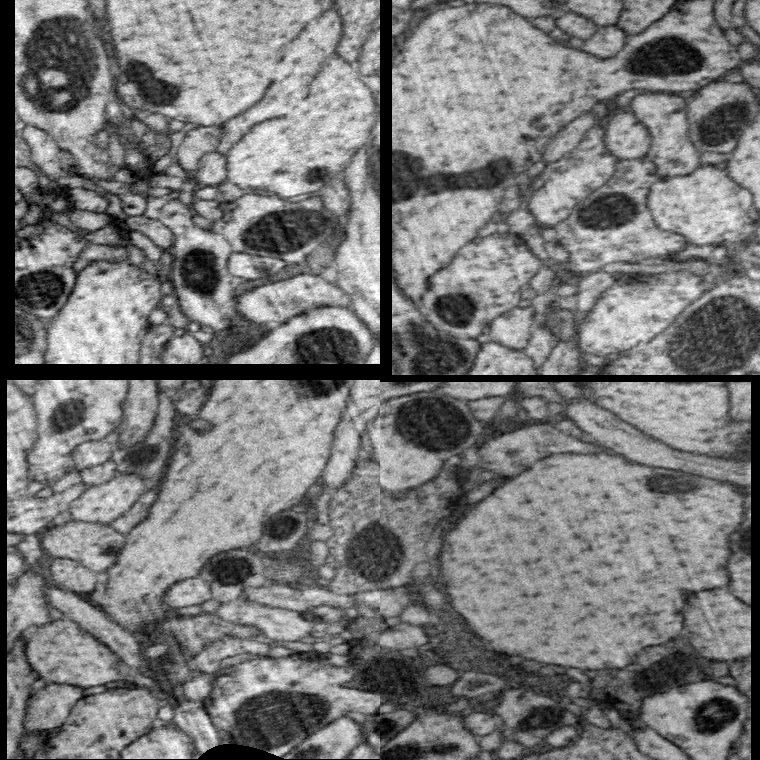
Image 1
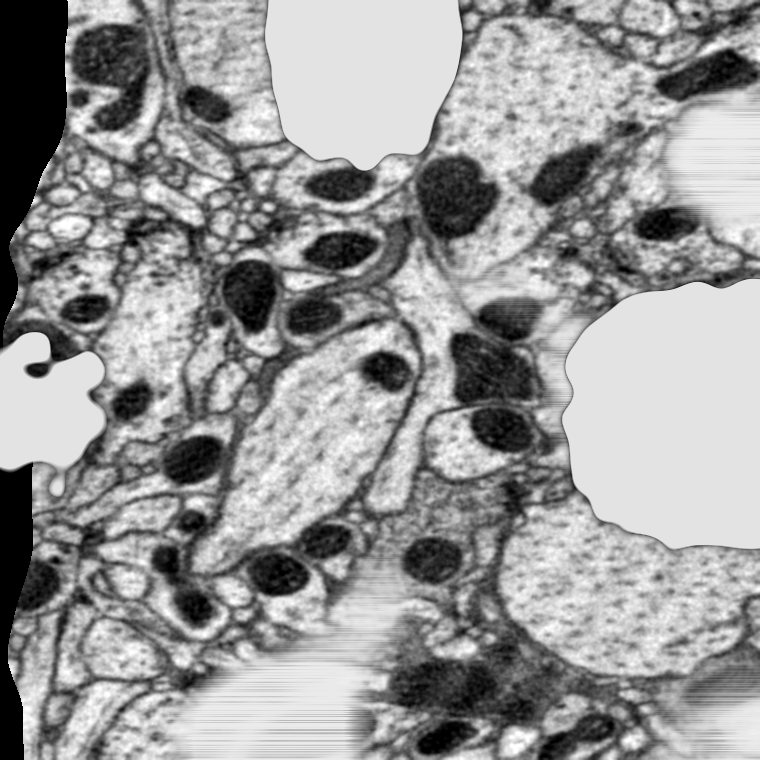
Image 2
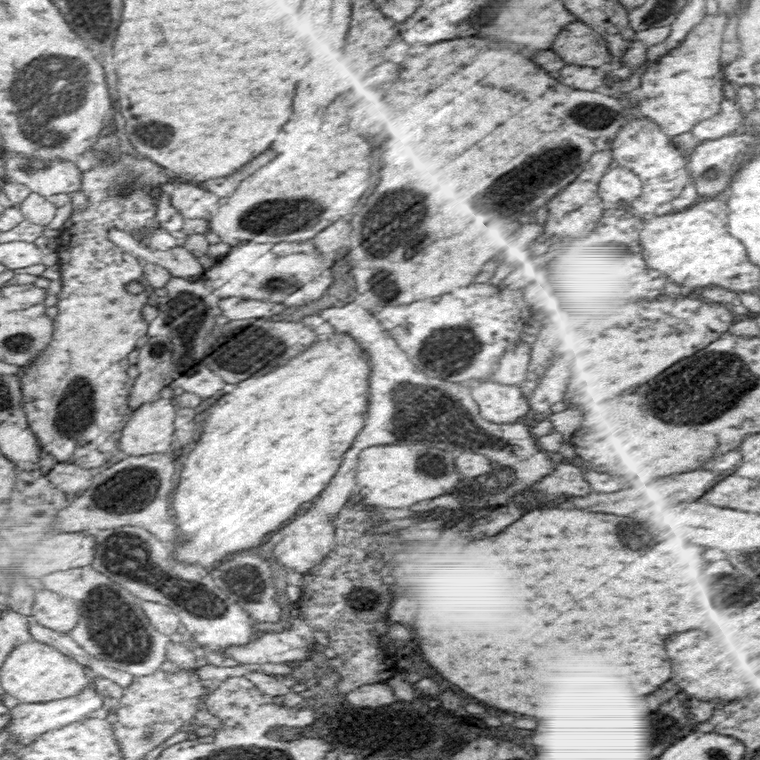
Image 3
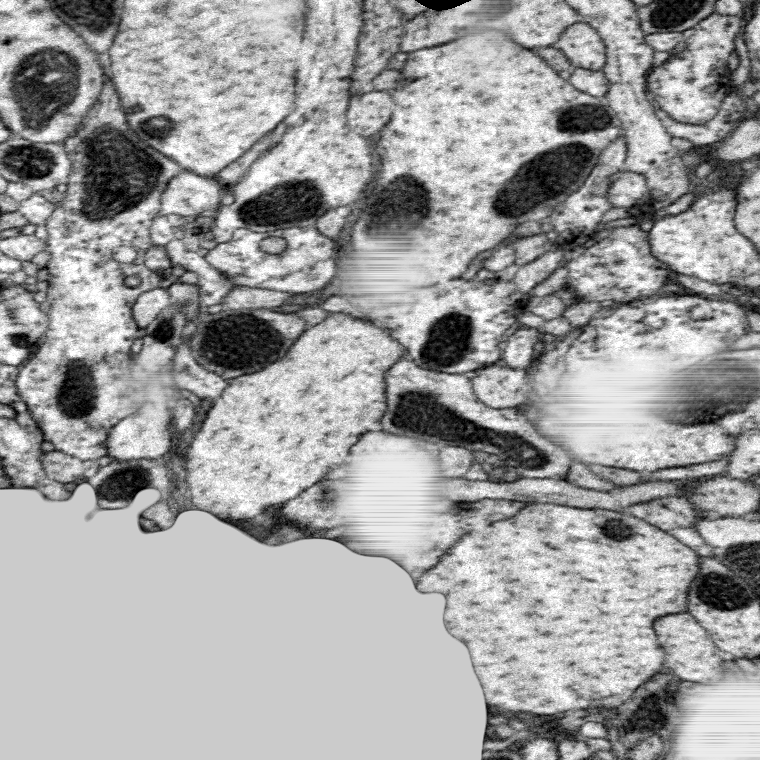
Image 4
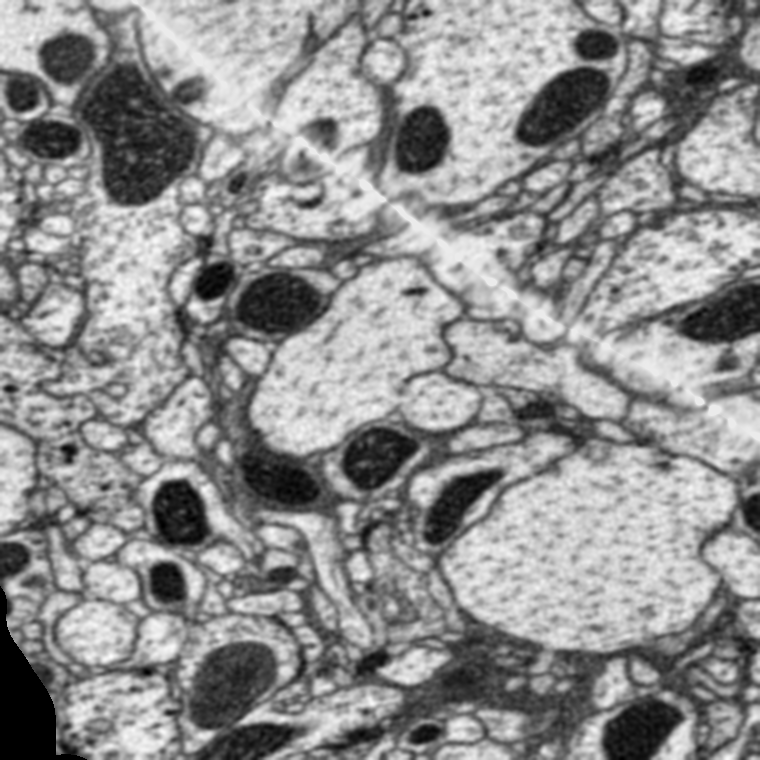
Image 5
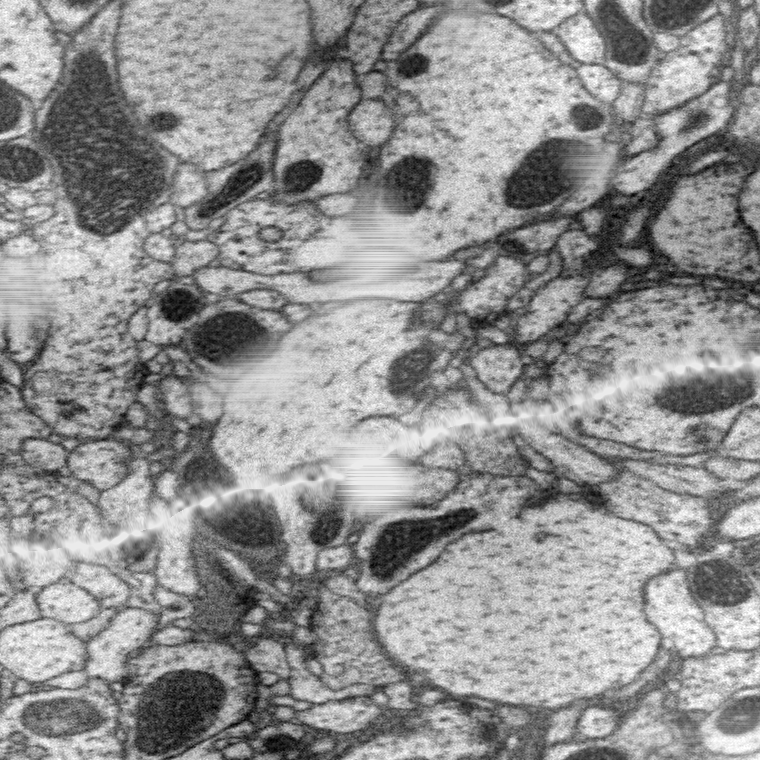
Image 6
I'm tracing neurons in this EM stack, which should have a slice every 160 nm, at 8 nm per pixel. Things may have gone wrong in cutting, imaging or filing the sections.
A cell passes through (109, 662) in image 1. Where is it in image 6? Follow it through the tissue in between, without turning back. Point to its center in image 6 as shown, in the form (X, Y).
(37, 650)

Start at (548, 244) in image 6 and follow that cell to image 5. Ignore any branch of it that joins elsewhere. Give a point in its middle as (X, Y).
(545, 179)

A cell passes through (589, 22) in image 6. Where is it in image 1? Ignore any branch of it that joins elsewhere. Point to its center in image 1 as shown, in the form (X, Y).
(596, 0)

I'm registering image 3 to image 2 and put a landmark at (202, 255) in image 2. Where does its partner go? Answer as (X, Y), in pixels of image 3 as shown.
(138, 287)

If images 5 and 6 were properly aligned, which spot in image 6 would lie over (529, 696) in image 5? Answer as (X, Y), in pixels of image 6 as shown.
(467, 748)

